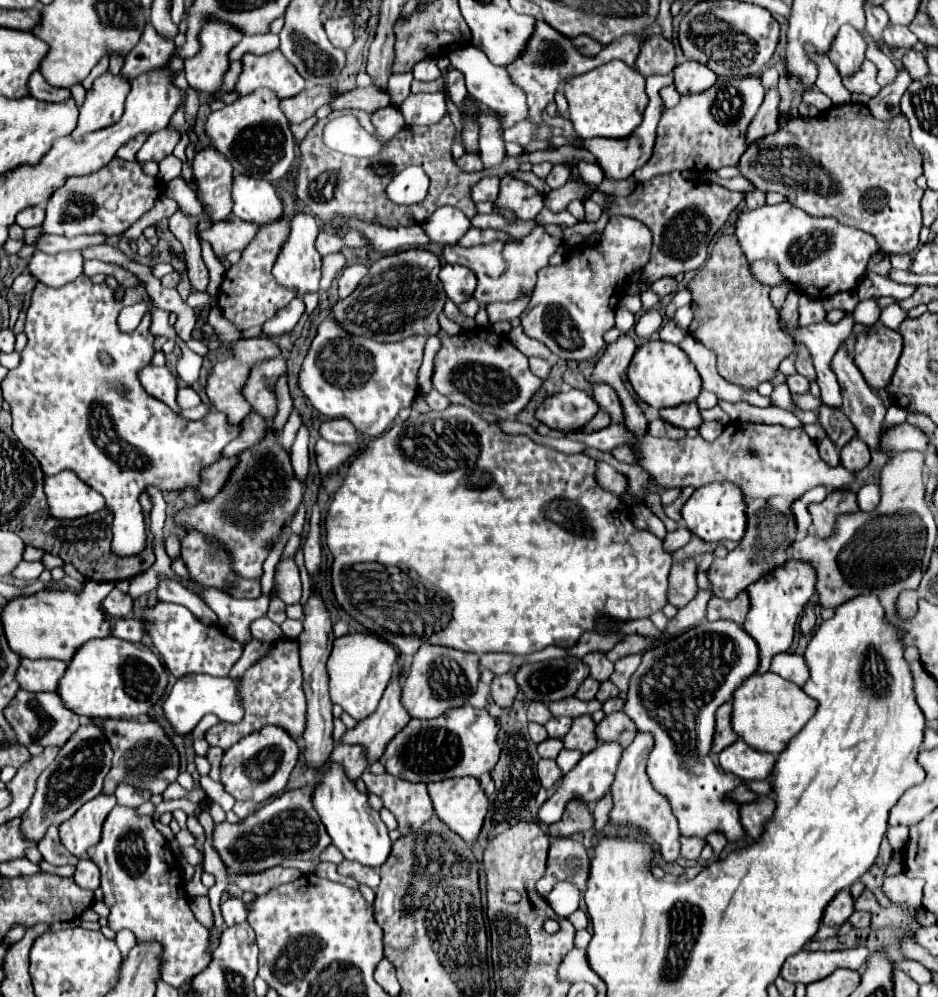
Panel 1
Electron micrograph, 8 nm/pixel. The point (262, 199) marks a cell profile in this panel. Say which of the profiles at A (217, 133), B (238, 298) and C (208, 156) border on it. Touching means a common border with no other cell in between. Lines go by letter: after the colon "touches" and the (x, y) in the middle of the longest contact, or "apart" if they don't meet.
A: touches (250, 174)
B: touches (281, 207)
C: touches (230, 195)

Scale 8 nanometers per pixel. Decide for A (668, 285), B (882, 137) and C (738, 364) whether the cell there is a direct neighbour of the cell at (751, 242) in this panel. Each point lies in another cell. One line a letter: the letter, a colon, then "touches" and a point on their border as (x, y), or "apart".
A: apart
B: touches (837, 220)
C: touches (741, 248)

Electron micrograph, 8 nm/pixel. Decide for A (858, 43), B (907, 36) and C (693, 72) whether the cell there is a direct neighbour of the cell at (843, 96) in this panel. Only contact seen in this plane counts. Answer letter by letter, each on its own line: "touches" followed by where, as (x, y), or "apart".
A: touches (833, 64)
B: apart
C: apart

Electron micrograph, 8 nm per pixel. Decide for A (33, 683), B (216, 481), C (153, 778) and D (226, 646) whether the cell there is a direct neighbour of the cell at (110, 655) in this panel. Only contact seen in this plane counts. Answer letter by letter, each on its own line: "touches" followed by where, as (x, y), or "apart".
A: touches (61, 677)
B: apart
C: touches (118, 718)
D: touches (162, 661)

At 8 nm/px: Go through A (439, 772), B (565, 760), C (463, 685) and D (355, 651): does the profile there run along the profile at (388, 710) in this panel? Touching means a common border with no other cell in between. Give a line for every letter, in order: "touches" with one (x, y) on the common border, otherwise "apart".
A: touches (393, 737)
B: apart
C: touches (401, 696)
D: touches (380, 698)

